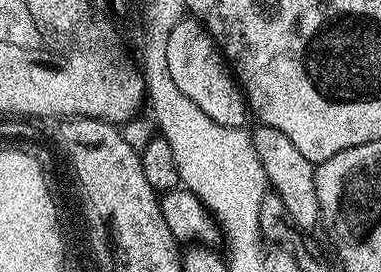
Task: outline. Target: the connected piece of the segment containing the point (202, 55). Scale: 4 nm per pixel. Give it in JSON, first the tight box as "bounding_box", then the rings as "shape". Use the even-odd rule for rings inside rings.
{"bounding_box":[165,17,249,127],"shape":[[[193,17],[180,18],[167,37],[165,60],[169,60],[169,76],[177,83],[177,88],[209,116],[209,120],[217,120],[222,126],[242,127],[243,121],[249,118],[247,97],[243,94],[243,87],[227,64],[219,47],[216,46],[211,34]]]}

